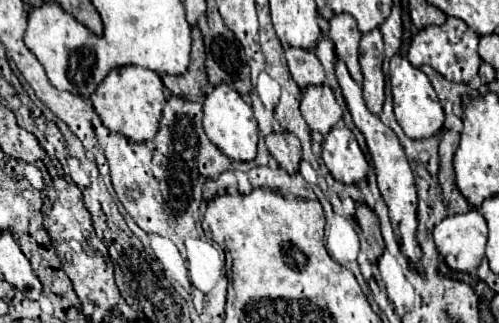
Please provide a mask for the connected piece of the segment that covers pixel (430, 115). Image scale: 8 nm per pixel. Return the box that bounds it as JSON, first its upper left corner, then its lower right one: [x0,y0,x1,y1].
[390,56,444,140]

